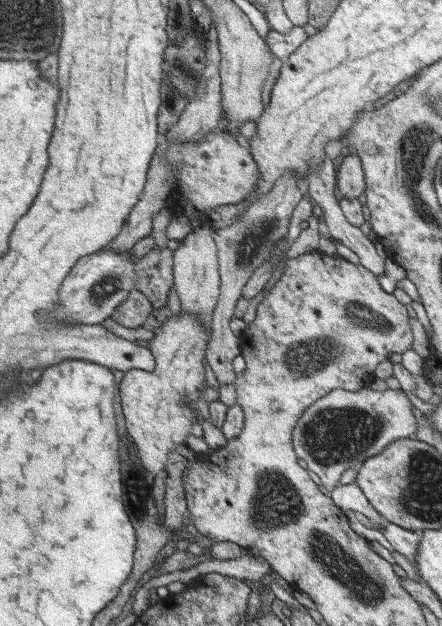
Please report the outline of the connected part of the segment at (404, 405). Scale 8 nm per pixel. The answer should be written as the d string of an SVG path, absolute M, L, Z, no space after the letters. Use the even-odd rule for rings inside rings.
M334 388L307 408L304 421L296 425L296 433L291 433L291 445L296 457L305 461L306 467L318 477L318 487L326 495L346 468L358 466L364 458L380 453L386 444L408 438L416 431L412 405L400 389L348 391Z

